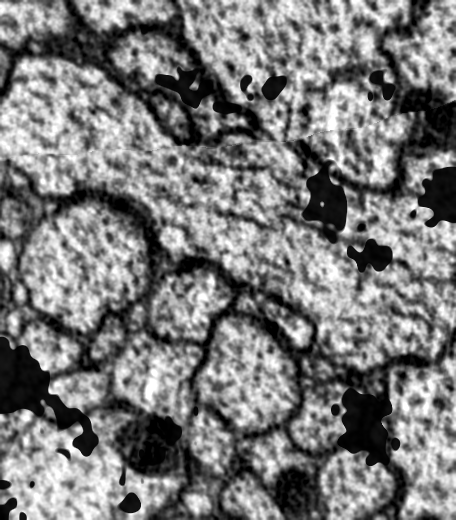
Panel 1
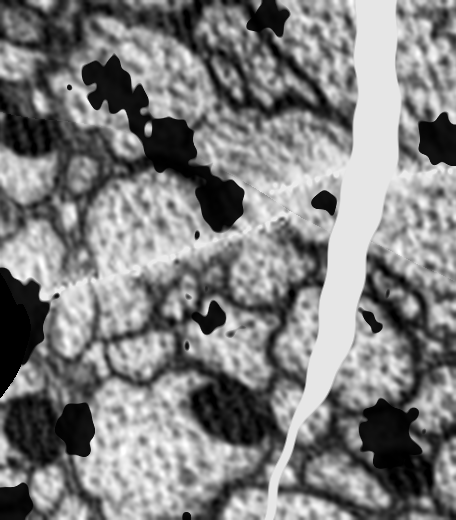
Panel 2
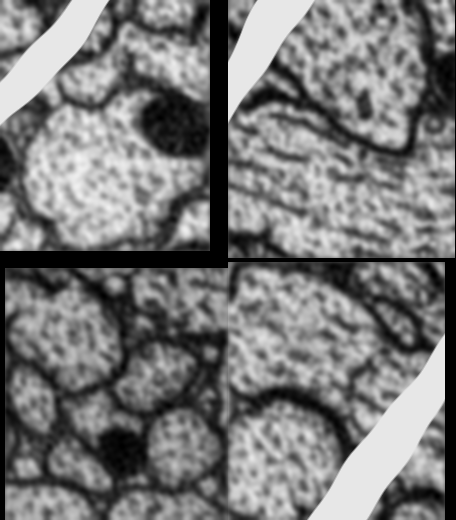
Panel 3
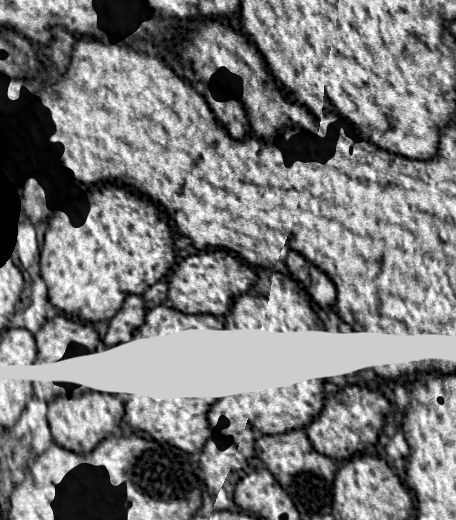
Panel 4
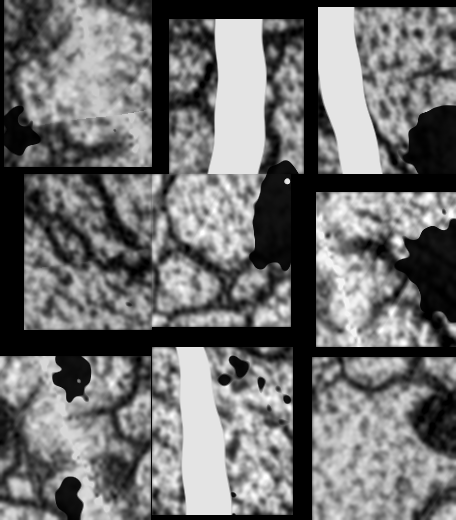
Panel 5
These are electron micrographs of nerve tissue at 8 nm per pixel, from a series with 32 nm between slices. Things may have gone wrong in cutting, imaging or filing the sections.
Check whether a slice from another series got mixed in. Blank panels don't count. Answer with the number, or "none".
none

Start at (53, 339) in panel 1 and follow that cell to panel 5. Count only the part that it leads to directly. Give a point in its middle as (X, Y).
(185, 284)

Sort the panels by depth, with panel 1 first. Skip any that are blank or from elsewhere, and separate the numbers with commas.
1, 5, 4, 3, 2

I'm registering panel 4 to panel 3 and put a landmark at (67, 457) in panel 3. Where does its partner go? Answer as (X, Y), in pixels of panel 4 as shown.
(256, 490)

